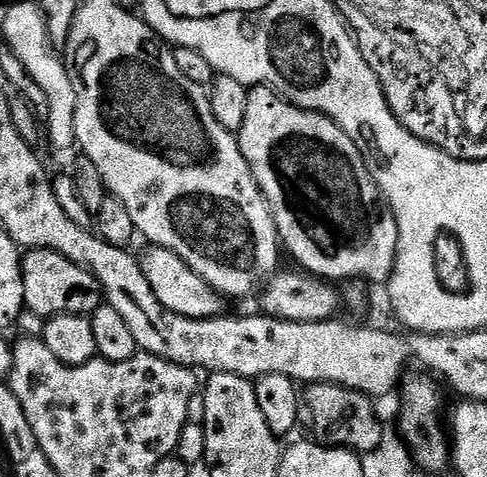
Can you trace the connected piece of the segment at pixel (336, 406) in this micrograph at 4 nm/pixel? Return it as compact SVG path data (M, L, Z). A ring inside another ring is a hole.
M313 383L303 392L302 403L312 414L312 431L315 442L325 447L344 448L355 453L365 453L380 447L385 433L385 424L380 424L373 396L363 395L342 385Z

